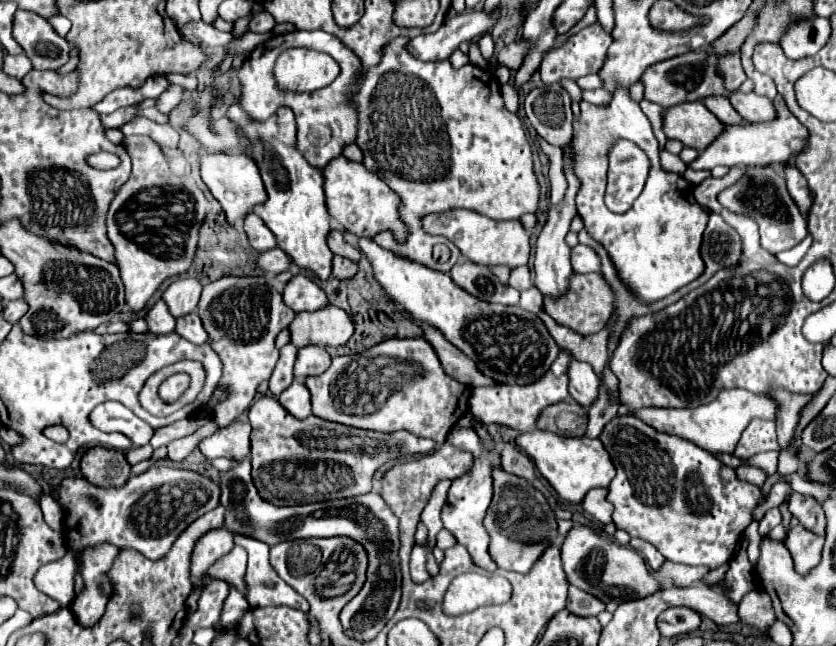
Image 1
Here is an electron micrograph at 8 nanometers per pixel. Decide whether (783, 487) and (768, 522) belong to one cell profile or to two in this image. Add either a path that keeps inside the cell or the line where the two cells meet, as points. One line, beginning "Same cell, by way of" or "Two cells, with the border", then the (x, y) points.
Two cells, with the border (759, 521), (763, 518), (763, 515), (768, 510), (778, 507)

